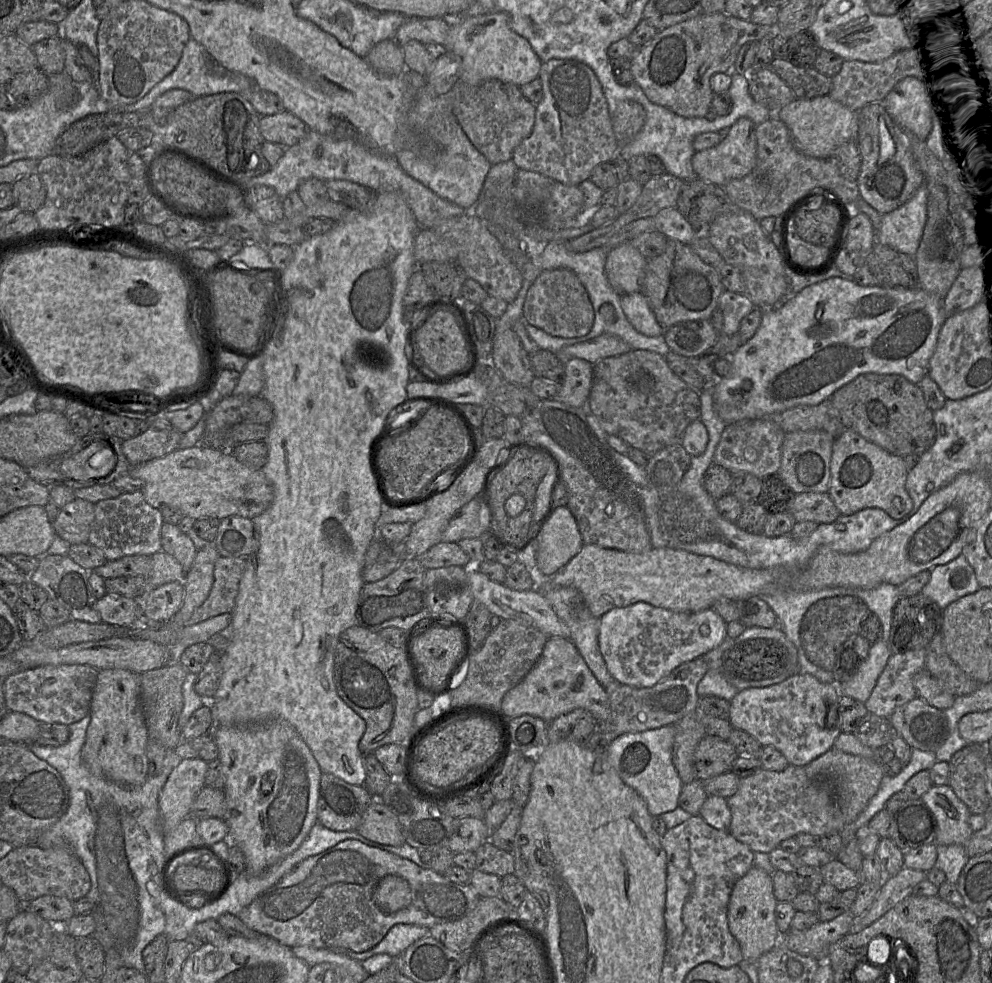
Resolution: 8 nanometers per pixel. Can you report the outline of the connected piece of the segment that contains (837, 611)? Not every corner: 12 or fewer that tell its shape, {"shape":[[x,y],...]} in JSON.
{"shape":[[856,596],[814,603],[800,624],[807,658],[832,672],[869,612]]}

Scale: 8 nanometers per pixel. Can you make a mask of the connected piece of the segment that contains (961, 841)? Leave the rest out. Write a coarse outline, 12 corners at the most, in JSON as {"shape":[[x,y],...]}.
{"shape":[[949,785],[920,798],[936,820],[937,845],[964,846],[971,813]]}

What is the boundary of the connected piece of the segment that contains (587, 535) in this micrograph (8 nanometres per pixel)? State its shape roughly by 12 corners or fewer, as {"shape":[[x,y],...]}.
{"shape":[[543,400],[523,440],[561,468],[584,544],[654,548],[639,487],[581,407]]}

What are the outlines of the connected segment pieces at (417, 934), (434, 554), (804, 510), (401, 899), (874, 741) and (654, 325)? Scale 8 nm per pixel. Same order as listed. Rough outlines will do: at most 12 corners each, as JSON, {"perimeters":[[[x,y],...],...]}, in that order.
{"perimeters":[[[399,923],[373,948],[344,951],[357,961],[399,957],[427,936],[424,926]],[[440,542],[416,559],[426,569],[473,566],[457,543]],[[828,493],[796,494],[796,522],[832,523],[841,515]],[[387,875],[373,900],[384,913],[406,908],[412,900],[408,882]],[[869,712],[854,734],[873,749],[896,735],[889,717]],[[641,292],[621,295],[627,319],[649,337],[664,333]]]}

